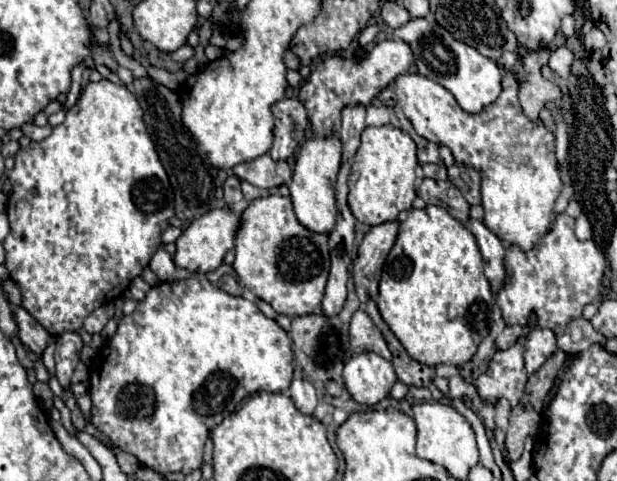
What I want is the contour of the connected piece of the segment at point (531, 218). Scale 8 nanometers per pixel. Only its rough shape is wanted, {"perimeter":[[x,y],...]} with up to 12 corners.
{"perimeter":[[513,71],[481,113],[405,73],[415,131],[481,173],[483,223],[531,249],[563,189],[555,135]]}

